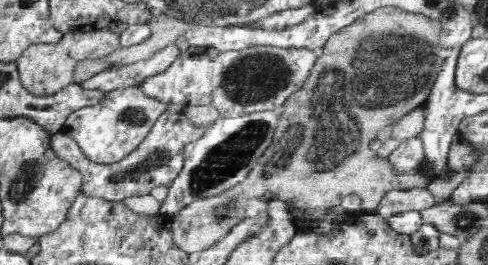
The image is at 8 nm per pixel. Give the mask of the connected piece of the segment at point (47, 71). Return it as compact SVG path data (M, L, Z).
M108 30L68 33L54 44L31 44L22 51L22 56L17 61L22 84L34 96L48 96L51 93L58 92L73 81L76 66L86 56L90 56L92 50L100 52L100 48L92 48L92 46L100 46L102 39L108 39L108 42L112 42L112 34Z

